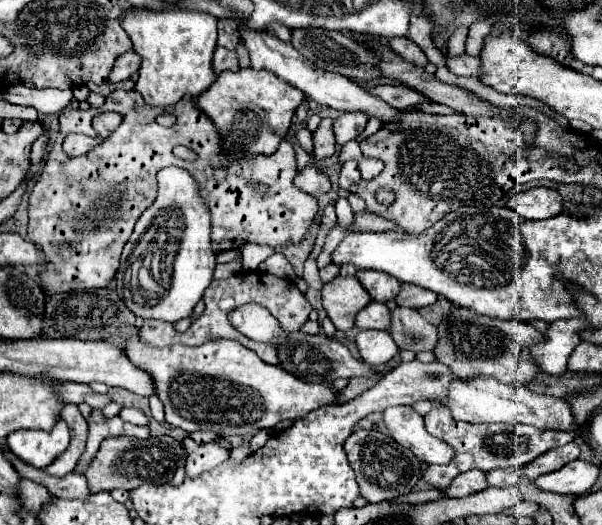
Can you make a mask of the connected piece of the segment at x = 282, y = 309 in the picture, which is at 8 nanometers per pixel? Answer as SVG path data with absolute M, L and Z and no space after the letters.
M248 271L248 273L238 273L230 279L214 279L210 283L210 287L204 291L204 311L202 315L184 331L176 331L174 325L166 323L166 321L158 321L158 319L144 319L144 325L140 329L140 337L142 341L154 345L154 347L164 347L164 345L172 345L172 343L184 343L184 345L200 345L204 343L206 339L212 339L212 337L224 337L224 339L236 339L240 341L242 345L246 345L248 349L254 349L254 353L264 361L264 363L272 363L272 365L280 365L278 363L278 349L272 345L272 343L256 343L248 337L244 337L242 333L238 333L230 323L228 323L228 313L232 309L238 309L246 303L258 303L262 307L266 307L280 323L282 331L284 333L290 333L290 331L298 331L306 321L308 321L308 315L312 311L312 305L306 301L306 297L298 291L296 283L294 281L286 281L286 279L280 279L280 277L274 277L274 275L268 275L268 273L262 273L262 271Z

